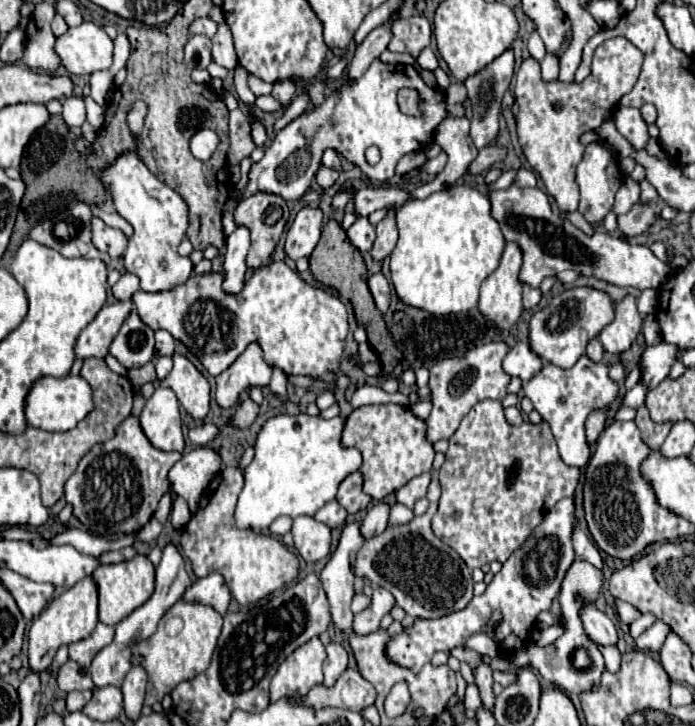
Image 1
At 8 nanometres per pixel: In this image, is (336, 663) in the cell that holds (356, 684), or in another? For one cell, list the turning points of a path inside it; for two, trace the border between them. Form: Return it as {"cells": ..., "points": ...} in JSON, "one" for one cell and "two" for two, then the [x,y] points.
{"cells":"two","points":[[323,683],[325,686],[332,687],[332,685],[335,685],[336,681],[345,673],[345,670],[347,670],[348,667]]}

